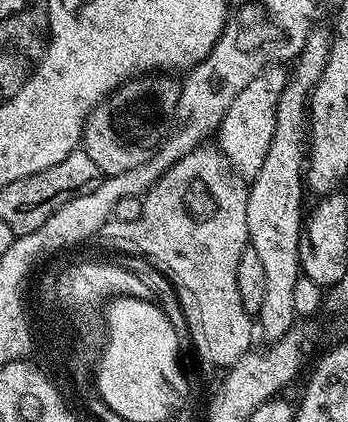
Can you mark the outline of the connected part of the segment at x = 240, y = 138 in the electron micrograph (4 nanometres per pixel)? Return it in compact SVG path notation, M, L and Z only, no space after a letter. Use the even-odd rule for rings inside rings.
M270 65L249 83L249 87L245 87L245 91L241 91L241 95L237 95L237 99L233 99L233 107L225 111L225 119L219 124L219 150L227 156L231 168L244 178L252 179L257 175L265 161L265 151L269 151L269 143L273 143L277 99L281 99L281 91L285 91L288 76L283 65Z

